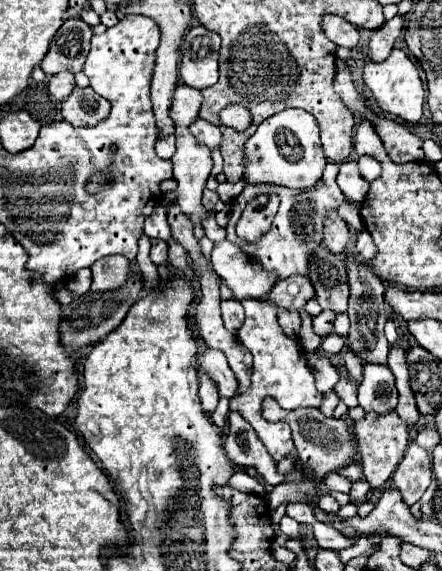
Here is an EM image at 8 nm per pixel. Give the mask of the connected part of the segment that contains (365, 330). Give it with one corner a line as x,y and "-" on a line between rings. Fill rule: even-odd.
348,255
346,257
346,265
348,265
348,281
350,281
350,303
348,303
348,317
350,317
350,333
346,337
348,349
362,359
362,363
386,363
390,345
384,337
384,323
386,323
386,307
382,301
382,289
384,283
380,277
374,277
374,273
370,273
370,269
366,269
366,265
362,265
362,261
358,261
356,257

